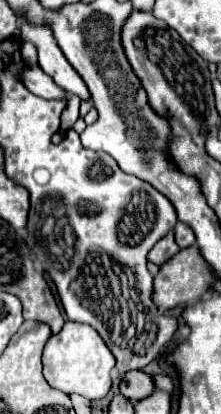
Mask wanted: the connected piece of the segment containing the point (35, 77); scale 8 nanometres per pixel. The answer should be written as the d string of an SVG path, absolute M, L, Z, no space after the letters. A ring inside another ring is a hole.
M38 65L34 67L26 67L22 73L20 73L20 79L24 83L24 87L42 97L42 99L60 99L60 97L66 97L66 93L52 81L52 77L48 77Z

